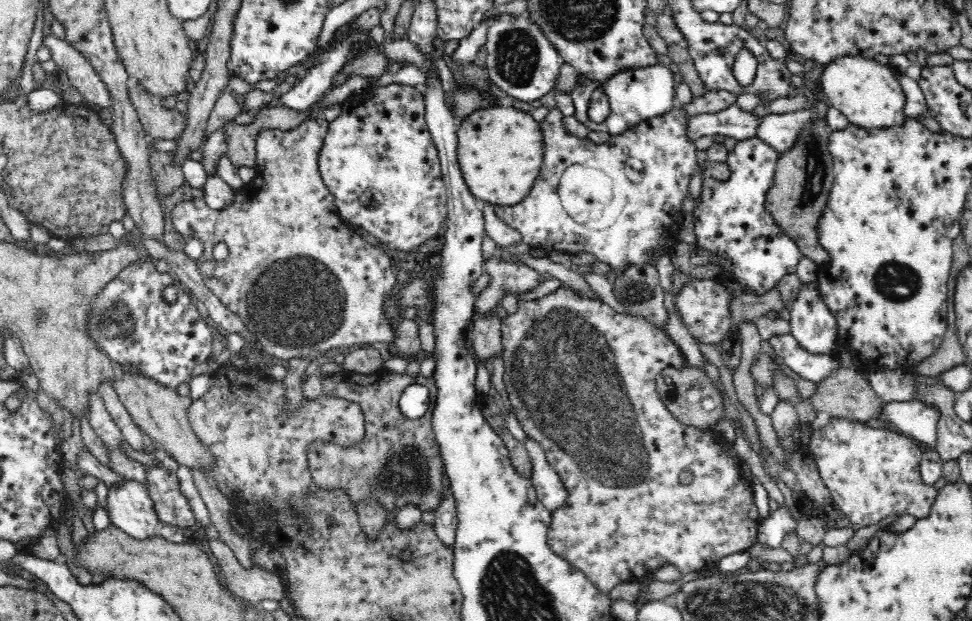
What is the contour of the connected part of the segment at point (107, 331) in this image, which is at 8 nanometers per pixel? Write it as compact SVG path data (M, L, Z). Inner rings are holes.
M138 260L122 271L121 276L108 284L108 287L92 302L92 314L89 319L90 333L98 341L98 345L104 349L104 353L113 360L117 369L118 364L126 369L134 369L172 388L178 387L182 382L189 382L193 378L192 370L211 357L214 332L203 320L205 314L201 306L185 288L178 284L170 272L162 274L152 262ZM176 284L176 299L174 302L166 301L162 292Z

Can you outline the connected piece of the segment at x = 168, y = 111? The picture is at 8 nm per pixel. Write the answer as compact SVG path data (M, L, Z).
M132 77L128 80L130 99L149 138L176 140L188 126L187 112L162 105Z

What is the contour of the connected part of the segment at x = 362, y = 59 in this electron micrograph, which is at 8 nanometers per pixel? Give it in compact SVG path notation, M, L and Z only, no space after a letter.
M368 48L366 52L360 52L356 59L353 59L349 64L334 76L329 90L342 86L348 82L348 78L352 76L360 76L360 78L369 78L373 76L381 76L386 70L388 59L384 59L382 54L379 54L377 48Z

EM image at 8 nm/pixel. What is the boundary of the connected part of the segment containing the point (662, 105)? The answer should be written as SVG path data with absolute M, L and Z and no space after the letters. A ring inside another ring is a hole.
M656 63L642 68L628 68L622 70L620 74L614 74L610 80L606 80L602 84L608 96L610 113L599 123L592 121L588 115L592 91L599 85L599 82L588 80L584 74L580 74L578 84L570 94L575 106L575 117L583 122L589 130L608 132L610 135L624 134L626 130L636 128L640 122L656 118L656 116L664 116L666 112L670 112L672 108L677 106L676 82L674 82L673 73L674 68L672 66Z

